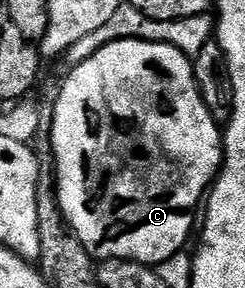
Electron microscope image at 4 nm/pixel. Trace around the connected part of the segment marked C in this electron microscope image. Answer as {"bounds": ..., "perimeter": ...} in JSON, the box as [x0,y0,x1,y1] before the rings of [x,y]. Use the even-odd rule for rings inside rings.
{"bounds":[51,40,223,266],"perimeter":[[[116,40],[107,46],[103,46],[103,50],[99,50],[95,54],[91,54],[91,58],[87,58],[83,63],[76,65],[72,69],[73,73],[65,80],[65,85],[60,85],[57,102],[53,108],[53,131],[51,139],[53,141],[53,158],[55,161],[55,183],[57,185],[57,201],[65,215],[65,221],[69,223],[69,229],[76,234],[79,242],[83,242],[83,246],[88,250],[90,256],[94,261],[104,262],[106,260],[132,260],[135,264],[143,264],[146,266],[158,266],[163,262],[167,262],[172,255],[182,251],[186,247],[185,243],[188,242],[189,236],[194,235],[193,231],[193,216],[194,209],[201,198],[206,195],[207,189],[212,185],[223,159],[223,132],[219,127],[213,115],[207,110],[207,106],[201,97],[201,91],[197,88],[197,79],[193,76],[193,61],[179,51],[175,46],[170,44],[163,44],[155,40]]]}

